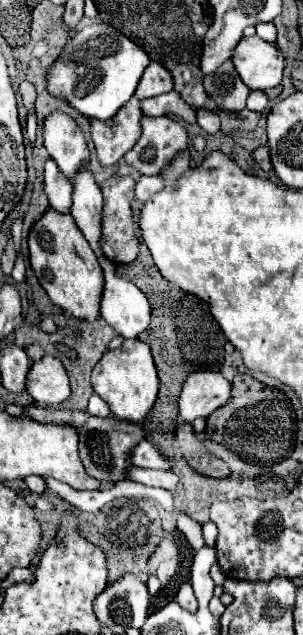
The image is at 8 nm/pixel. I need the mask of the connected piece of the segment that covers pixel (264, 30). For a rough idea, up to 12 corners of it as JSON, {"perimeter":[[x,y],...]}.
{"perimeter":[[258,24],[256,34],[262,40],[276,42],[274,24]]}

